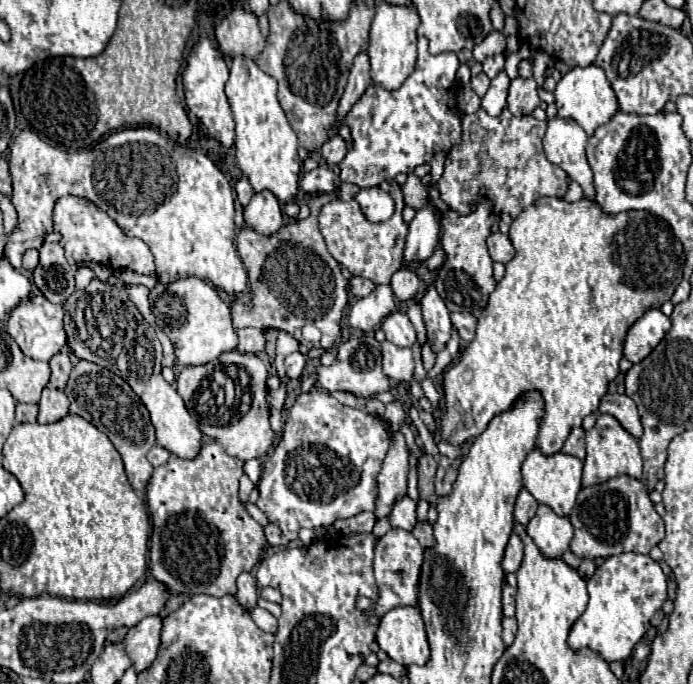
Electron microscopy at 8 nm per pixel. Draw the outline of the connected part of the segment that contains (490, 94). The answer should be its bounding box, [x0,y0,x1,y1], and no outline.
[483,72,509,116]

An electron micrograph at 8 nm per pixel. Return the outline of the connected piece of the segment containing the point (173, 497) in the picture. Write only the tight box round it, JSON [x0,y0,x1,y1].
[147,442,265,596]

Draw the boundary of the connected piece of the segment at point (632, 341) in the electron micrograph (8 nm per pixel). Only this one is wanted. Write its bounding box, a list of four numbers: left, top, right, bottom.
[623,308,671,364]

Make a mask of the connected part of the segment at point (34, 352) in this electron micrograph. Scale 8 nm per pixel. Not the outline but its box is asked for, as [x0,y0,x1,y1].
[7,294,67,360]

